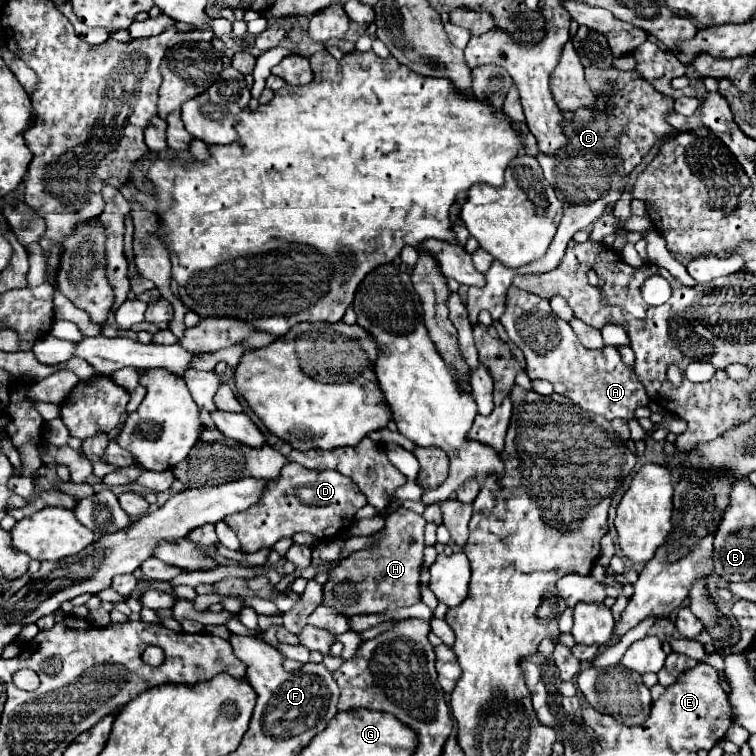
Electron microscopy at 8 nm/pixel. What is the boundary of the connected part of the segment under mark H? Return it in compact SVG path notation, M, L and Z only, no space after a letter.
M398 508L386 518L384 536L372 544L370 548L354 552L350 558L346 558L338 568L330 572L330 580L324 586L324 604L340 610L346 614L346 618L352 618L354 614L374 614L374 612L386 612L396 610L404 606L412 606L420 602L420 570L422 570L422 550L424 550L424 526L426 520L410 512L406 508Z

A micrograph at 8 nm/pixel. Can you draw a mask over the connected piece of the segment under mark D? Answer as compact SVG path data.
M286 464L282 468L282 474L266 488L260 502L256 506L252 506L252 510L230 514L230 518L226 518L224 522L236 532L244 552L256 552L260 548L272 548L280 538L294 536L296 532L310 532L318 540L330 540L354 524L352 522L354 514L364 504L366 504L366 496L358 490L358 486L350 478L338 474L336 470L308 470L298 464Z

